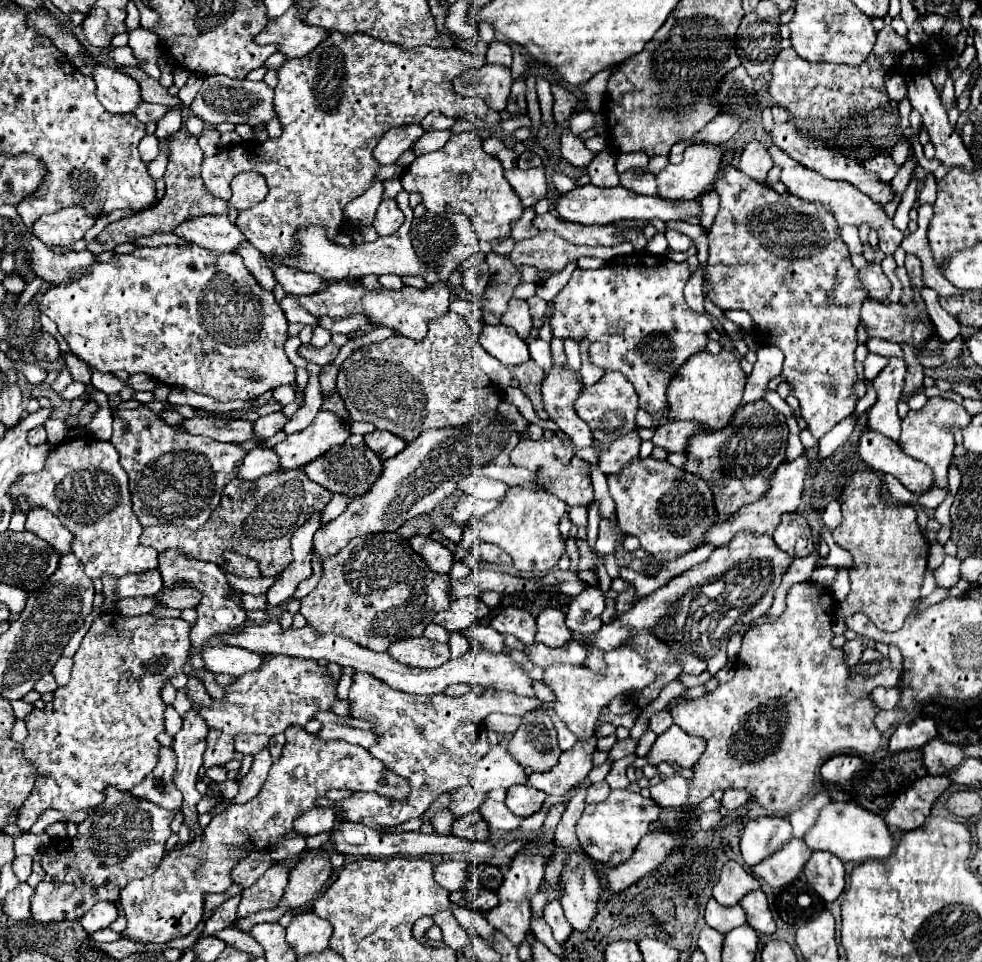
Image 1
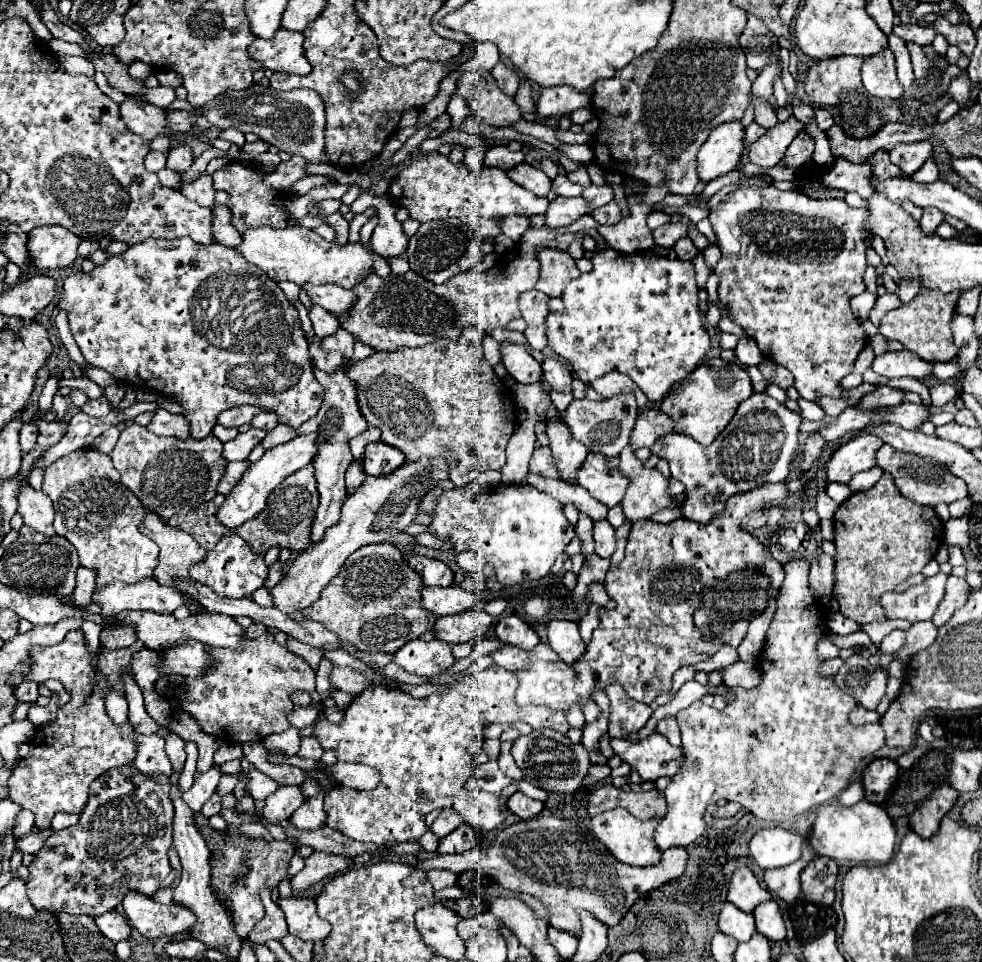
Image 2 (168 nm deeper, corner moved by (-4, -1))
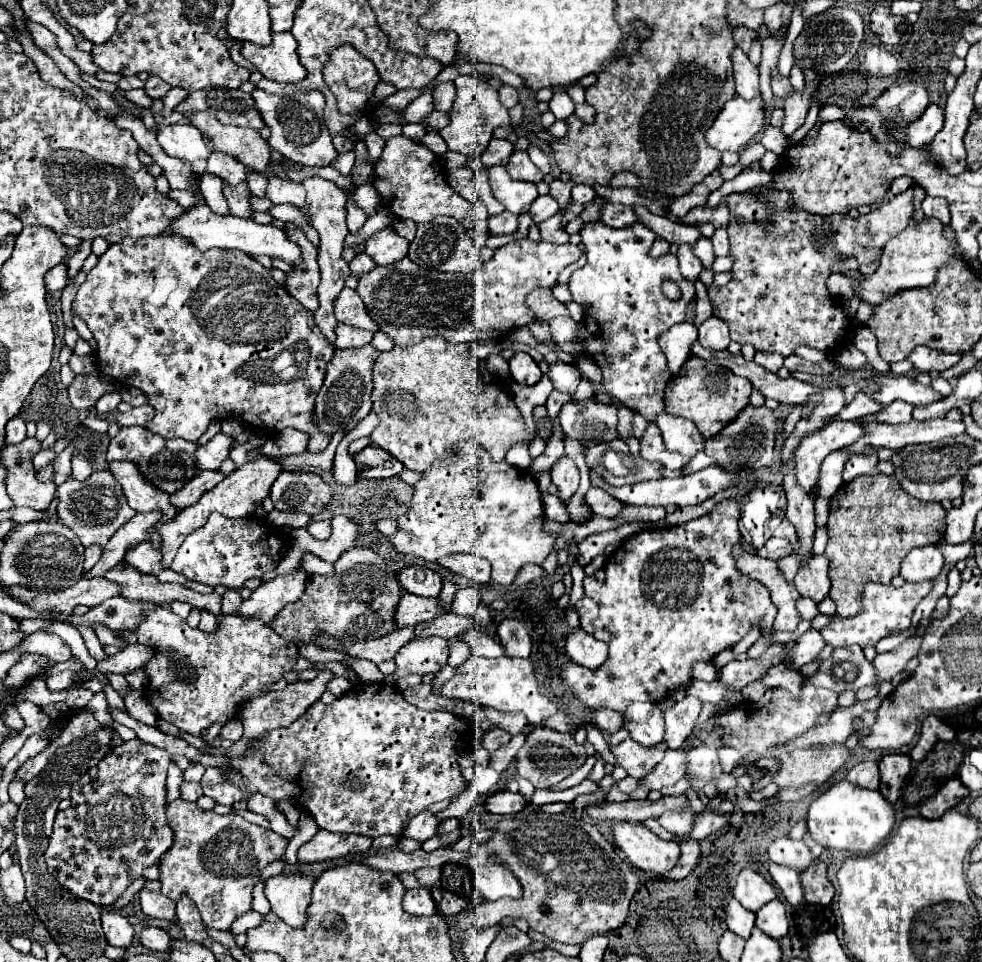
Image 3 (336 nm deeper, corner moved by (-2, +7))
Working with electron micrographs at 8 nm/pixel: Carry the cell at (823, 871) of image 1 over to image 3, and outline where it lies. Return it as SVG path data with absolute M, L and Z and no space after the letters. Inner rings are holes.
M816 861L806 871L800 873L802 887L804 887L804 899L812 905L828 905L834 897L834 887L826 877L826 865L822 861Z

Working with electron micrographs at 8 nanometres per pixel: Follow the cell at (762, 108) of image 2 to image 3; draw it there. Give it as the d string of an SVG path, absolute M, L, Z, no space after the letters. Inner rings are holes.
M740 47L732 51L732 67L734 67L736 93L744 99L756 97L760 93L760 89L758 89L758 67L748 61L746 53Z

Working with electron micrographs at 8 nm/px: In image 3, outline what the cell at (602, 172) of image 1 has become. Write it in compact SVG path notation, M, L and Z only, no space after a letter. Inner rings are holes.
M566 209L558 211L554 217L550 217L548 221L542 221L538 225L544 241L548 241L548 243L568 243L570 241L570 235L564 233L564 229L560 229L560 221L562 221L564 213L566 213Z

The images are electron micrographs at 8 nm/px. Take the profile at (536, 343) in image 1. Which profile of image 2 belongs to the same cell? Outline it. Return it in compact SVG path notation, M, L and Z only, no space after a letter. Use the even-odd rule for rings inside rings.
M546 357L542 363L542 371L544 371L544 379L556 389L556 391L572 391L572 371L570 365L562 363L558 357Z

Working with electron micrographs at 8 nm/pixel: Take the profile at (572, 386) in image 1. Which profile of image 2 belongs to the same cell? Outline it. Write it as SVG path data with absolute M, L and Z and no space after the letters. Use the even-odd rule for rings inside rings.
M562 417L546 421L546 431L548 431L552 453L556 457L556 465L560 473L564 473L562 479L572 483L572 473L582 465L584 457L588 455L588 449L584 443L574 439L572 431L568 429Z

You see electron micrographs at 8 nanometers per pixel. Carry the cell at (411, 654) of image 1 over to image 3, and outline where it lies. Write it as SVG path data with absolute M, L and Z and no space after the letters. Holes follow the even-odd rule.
M430 637L426 641L412 639L410 645L404 645L394 659L396 673L392 675L392 681L398 681L410 673L438 673L446 665L448 653L448 641L442 637Z

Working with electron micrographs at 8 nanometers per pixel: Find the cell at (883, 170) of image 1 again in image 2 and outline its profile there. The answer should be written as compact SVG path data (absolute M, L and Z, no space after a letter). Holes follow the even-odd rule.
M918 141L918 143L900 143L890 151L890 161L898 165L906 177L910 177L914 171L922 167L922 163L932 155L932 143L930 141Z

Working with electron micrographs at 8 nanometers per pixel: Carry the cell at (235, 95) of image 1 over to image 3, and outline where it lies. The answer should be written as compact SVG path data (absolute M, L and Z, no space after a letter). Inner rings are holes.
M262 89L252 91L258 111L262 113L266 125L270 127L272 135L268 143L274 151L282 153L288 161L300 163L304 167L328 167L336 157L336 149L332 145L330 133L322 121L322 109L324 109L324 97L318 91L312 93L300 93L296 99L284 99L270 95Z

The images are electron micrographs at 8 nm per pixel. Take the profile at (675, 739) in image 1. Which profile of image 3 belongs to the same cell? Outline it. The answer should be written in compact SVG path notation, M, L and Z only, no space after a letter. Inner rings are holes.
M626 739L620 745L610 747L610 751L616 757L616 765L624 767L630 777L644 779L662 761L666 743L658 745L658 749L642 749L642 745L638 745L634 739Z

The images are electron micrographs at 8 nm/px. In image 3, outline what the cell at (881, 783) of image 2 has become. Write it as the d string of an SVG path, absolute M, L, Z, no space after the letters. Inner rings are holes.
M886 755L880 761L880 773L882 773L882 783L880 783L880 793L894 803L900 797L902 785L910 775L912 769L912 759L908 755Z

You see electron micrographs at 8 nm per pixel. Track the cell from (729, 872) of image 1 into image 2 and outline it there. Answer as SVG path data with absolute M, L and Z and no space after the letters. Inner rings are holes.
M740 867L734 871L728 885L728 901L742 911L752 911L758 903L772 899L772 895L760 887L758 879L748 867Z

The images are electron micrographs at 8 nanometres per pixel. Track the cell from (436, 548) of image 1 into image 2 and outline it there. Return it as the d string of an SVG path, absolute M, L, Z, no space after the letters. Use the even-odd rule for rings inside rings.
M410 555L408 563L412 565L412 569L416 569L422 575L424 585L448 587L454 581L452 569L446 563L442 563L440 559L432 559L432 557L424 557L424 555Z

